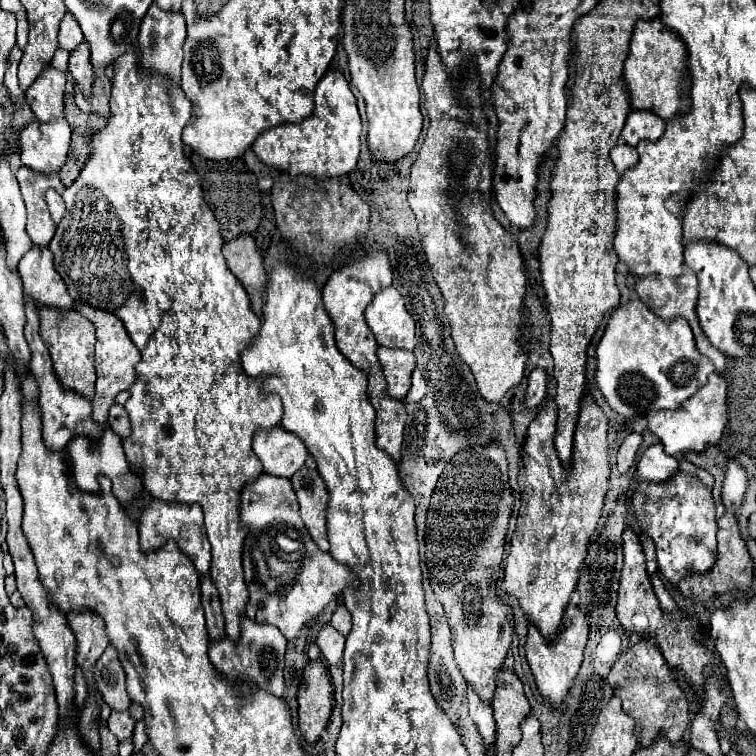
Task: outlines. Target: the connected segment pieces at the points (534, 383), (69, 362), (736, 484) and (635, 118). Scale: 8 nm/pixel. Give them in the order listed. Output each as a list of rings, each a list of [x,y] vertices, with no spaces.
[[[536,367],[528,377],[528,391],[524,397],[526,407],[538,407],[544,403],[550,389],[550,371],[544,367]]]
[[[38,307],[38,319],[40,319],[40,337],[46,343],[54,373],[64,385],[64,389],[70,389],[78,395],[84,395],[86,399],[94,397],[94,343],[96,343],[96,329],[88,319],[78,315],[74,309],[58,309],[58,307]]]
[[[730,459],[726,479],[722,485],[722,501],[726,507],[732,505],[736,509],[736,515],[740,511],[740,501],[742,501],[746,489],[748,489],[748,483],[746,483],[744,470],[733,459]]]
[[[632,109],[628,113],[626,125],[622,129],[622,139],[628,145],[636,147],[638,141],[642,141],[642,139],[656,141],[664,133],[664,127],[666,127],[666,123],[658,115],[654,115],[652,111],[646,111],[646,109],[636,111],[636,109]]]

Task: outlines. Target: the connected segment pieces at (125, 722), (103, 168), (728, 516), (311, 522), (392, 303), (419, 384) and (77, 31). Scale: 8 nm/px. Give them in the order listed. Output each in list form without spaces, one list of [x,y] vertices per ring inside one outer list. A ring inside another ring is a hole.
[[[112,711],[110,713],[110,719],[108,719],[108,729],[118,737],[118,741],[122,739],[128,739],[132,737],[132,731],[134,731],[134,719],[130,717],[128,711]]]
[[[124,53],[118,59],[114,59],[114,63],[112,63],[112,67],[114,67],[112,97],[110,97],[110,113],[112,113],[110,117],[112,119],[108,119],[104,129],[100,129],[92,135],[90,155],[88,155],[84,169],[80,171],[78,179],[70,187],[66,187],[66,191],[62,193],[62,199],[66,203],[66,213],[64,213],[60,225],[56,227],[56,235],[52,237],[48,247],[54,253],[54,267],[60,273],[60,277],[64,279],[70,297],[74,301],[82,301],[92,307],[110,311],[118,319],[122,319],[128,335],[132,337],[134,345],[142,353],[142,361],[136,365],[136,381],[130,385],[130,389],[128,389],[130,397],[124,405],[128,411],[128,417],[130,417],[130,425],[132,425],[132,433],[126,439],[122,439],[124,455],[126,455],[130,467],[140,475],[144,487],[150,491],[152,497],[164,499],[164,501],[178,501],[178,503],[198,503],[202,507],[204,519],[206,519],[208,541],[212,545],[210,579],[214,581],[214,585],[218,587],[218,593],[220,593],[222,611],[224,611],[224,619],[226,619],[226,635],[236,641],[240,635],[240,625],[238,625],[240,615],[244,613],[244,607],[248,601],[248,587],[246,587],[244,571],[242,571],[242,543],[244,543],[246,531],[242,533],[242,527],[240,527],[238,499],[240,499],[242,485],[246,481],[254,481],[262,473],[260,459],[252,451],[252,435],[260,427],[270,429],[280,423],[282,403],[280,403],[278,395],[264,393],[260,381],[254,377],[248,377],[240,365],[238,355],[250,343],[250,339],[256,335],[256,331],[260,329],[260,319],[250,309],[250,301],[248,301],[244,287],[240,287],[240,281],[226,267],[226,261],[222,255],[224,239],[220,235],[220,225],[218,225],[212,209],[206,205],[206,201],[202,197],[202,187],[200,187],[198,179],[194,179],[194,167],[192,167],[190,159],[184,155],[184,145],[182,145],[180,135],[182,135],[182,129],[190,117],[190,103],[188,103],[182,87],[172,85],[172,81],[168,77],[156,75],[152,71],[148,71],[148,75],[144,75],[144,69],[140,67],[138,61],[140,59],[126,57],[126,53]]]
[[[728,509],[720,519],[718,519],[718,553],[716,553],[716,563],[714,567],[708,571],[708,573],[690,573],[686,575],[680,583],[678,583],[678,589],[684,593],[684,595],[690,595],[694,597],[696,601],[704,601],[716,593],[726,593],[726,591],[732,591],[732,589],[748,589],[750,583],[754,579],[754,565],[752,565],[752,559],[748,555],[748,549],[746,549],[746,543],[744,539],[740,537],[740,531],[738,531],[738,523],[736,523],[736,515],[732,509]]]
[[[300,469],[292,479],[292,487],[296,491],[298,503],[300,503],[300,517],[314,539],[314,543],[328,551],[328,525],[326,525],[326,503],[328,493],[324,487],[324,481],[320,479],[318,471],[312,469]]]
[[[396,287],[382,289],[366,309],[366,323],[378,345],[396,349],[414,349],[414,319],[406,311],[404,297]]]
[[[416,369],[412,373],[412,387],[410,387],[408,395],[406,395],[406,403],[420,403],[424,399],[424,395],[426,395],[426,383],[422,379],[420,369]]]
[[[66,13],[64,19],[62,19],[62,23],[60,23],[58,45],[64,47],[64,49],[68,49],[68,51],[74,51],[76,45],[82,43],[82,39],[84,39],[84,37],[82,37],[82,29],[80,29],[78,21],[76,21],[70,13]]]

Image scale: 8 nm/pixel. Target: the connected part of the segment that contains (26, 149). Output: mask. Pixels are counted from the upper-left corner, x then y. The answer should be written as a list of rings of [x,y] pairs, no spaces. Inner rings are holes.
[[[34,119],[20,131],[20,159],[26,167],[52,173],[62,169],[70,143],[70,127],[66,119],[50,123]]]

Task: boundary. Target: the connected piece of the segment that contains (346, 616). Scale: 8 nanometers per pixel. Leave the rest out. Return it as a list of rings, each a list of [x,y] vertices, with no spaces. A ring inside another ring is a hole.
[[[338,605],[336,607],[336,611],[334,611],[334,615],[332,615],[332,627],[334,629],[338,629],[342,635],[348,635],[348,631],[350,631],[350,621],[352,621],[352,617],[350,617],[350,613],[348,613],[348,609],[346,609],[346,605]]]

